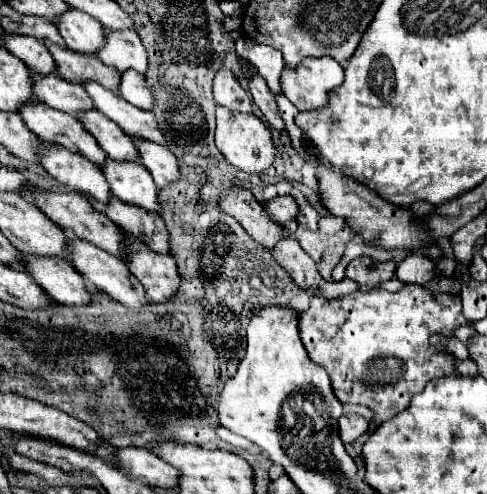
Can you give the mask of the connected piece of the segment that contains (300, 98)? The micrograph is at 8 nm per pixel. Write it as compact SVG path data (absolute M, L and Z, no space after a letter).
M307 57L297 67L285 67L281 73L281 89L283 95L299 109L299 111L311 111L311 109L323 109L327 101L327 91L343 83L343 67L333 57Z

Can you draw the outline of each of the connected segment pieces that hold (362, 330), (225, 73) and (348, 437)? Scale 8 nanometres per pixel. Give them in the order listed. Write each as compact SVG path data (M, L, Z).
M405 285L397 293L389 293L385 289L371 291L355 291L337 299L313 297L307 311L297 317L299 337L317 365L321 365L331 379L331 387L335 397L345 403L359 403L369 407L375 413L375 423L389 421L397 413L405 411L411 397L425 389L425 383L431 379L439 379L455 373L455 359L449 353L439 351L431 345L429 337L433 333L453 335L453 327L469 325L469 321L461 313L461 297L451 295L433 295L421 285Z
M219 69L213 79L213 97L219 105L239 111L239 113L251 113L251 99L249 93L241 87L237 77L231 69Z
M341 415L339 417L339 437L341 441L347 445L347 443L353 443L357 437L361 437L365 431L367 431L367 419L363 419L361 415Z

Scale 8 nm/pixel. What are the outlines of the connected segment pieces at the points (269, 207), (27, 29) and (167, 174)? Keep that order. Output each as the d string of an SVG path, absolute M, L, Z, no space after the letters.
M277 195L271 201L265 201L263 209L265 209L267 217L271 217L271 221L275 221L277 225L285 225L289 221L295 221L295 217L299 213L297 203L291 195Z
M21 15L19 21L11 21L11 19L3 17L1 27L11 33L23 33L23 35L37 37L41 41L49 39L49 41L55 41L57 45L63 45L63 37L59 37L59 31L55 29L55 25L51 21L43 21L43 17Z
M137 137L133 141L139 151L139 161L147 167L147 171L151 173L157 187L169 185L171 181L175 181L175 177L179 177L177 159L165 145L137 139Z

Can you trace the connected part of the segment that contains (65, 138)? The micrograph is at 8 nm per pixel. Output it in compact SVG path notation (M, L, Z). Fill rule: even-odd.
M27 103L19 109L19 115L37 137L77 151L95 165L101 165L107 159L103 149L99 149L95 139L77 125L79 121L73 115L57 111L45 103Z

